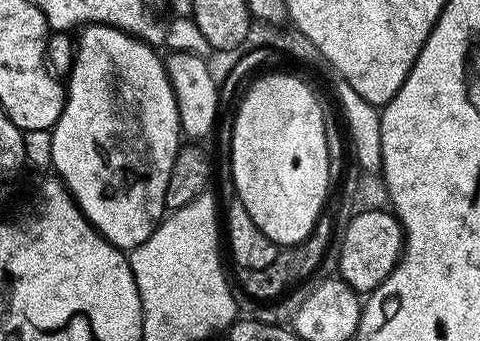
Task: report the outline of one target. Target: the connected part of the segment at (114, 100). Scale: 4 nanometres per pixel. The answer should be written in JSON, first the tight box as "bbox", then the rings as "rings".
{"bbox":[51,25,183,251],"rings":[[[110,25],[84,26],[75,37],[73,70],[70,71],[67,78],[65,106],[51,130],[53,135],[51,139],[52,172],[58,173],[54,174],[59,178],[61,184],[69,190],[70,197],[76,201],[77,206],[81,208],[81,213],[93,224],[94,229],[122,251],[132,251],[138,245],[142,245],[157,230],[157,226],[161,224],[166,216],[164,196],[167,192],[167,183],[171,176],[171,167],[175,163],[177,151],[183,145],[183,134],[179,123],[179,107],[175,99],[175,91],[173,90],[173,84],[169,82],[169,72],[165,69],[165,61],[157,53],[160,52],[154,46]]]}

